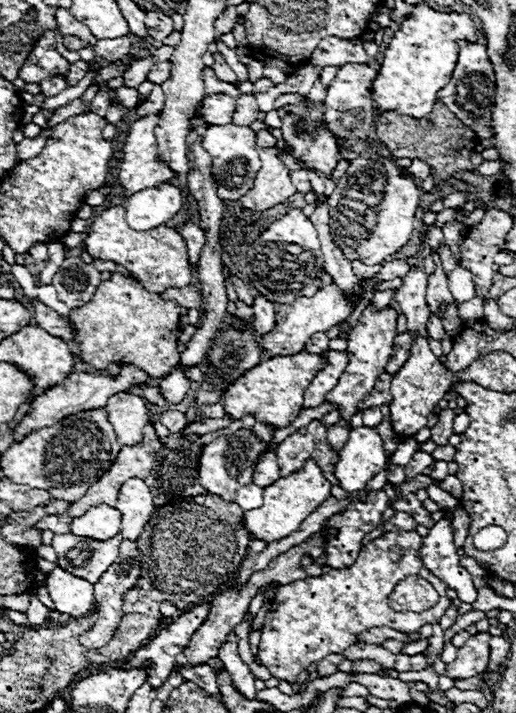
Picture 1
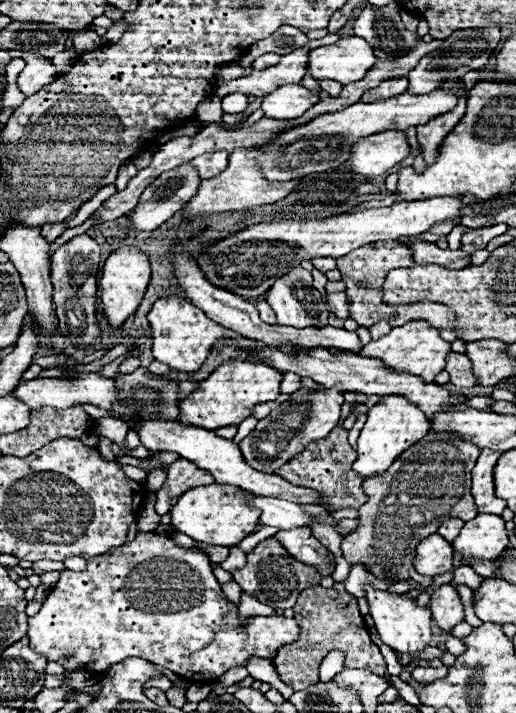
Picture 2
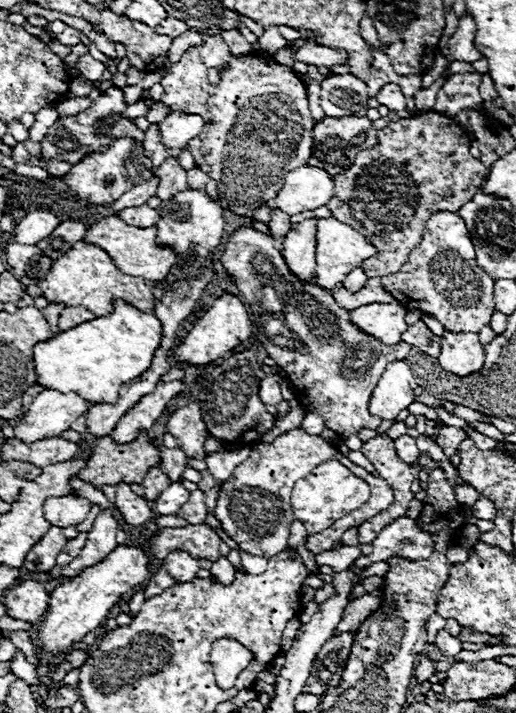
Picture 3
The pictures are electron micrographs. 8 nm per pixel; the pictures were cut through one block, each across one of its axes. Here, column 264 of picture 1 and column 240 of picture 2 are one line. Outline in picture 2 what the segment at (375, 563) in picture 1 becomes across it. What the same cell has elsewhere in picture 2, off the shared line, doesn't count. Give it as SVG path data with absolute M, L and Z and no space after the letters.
M136 532L136 538L132 542L126 542L122 544L120 548L112 548L108 550L106 554L100 554L100 556L92 556L92 558L86 558L86 570L82 572L74 572L74 570L60 570L60 580L58 584L50 590L48 598L44 600L40 612L32 618L28 618L28 638L30 638L30 648L34 652L40 652L40 654L46 654L48 662L58 662L62 664L66 670L70 668L78 668L78 670L86 670L90 674L102 674L106 668L110 668L112 664L118 664L120 660L128 658L128 656L138 656L138 658L146 658L158 666L164 666L168 670L172 670L174 674L178 676L184 676L188 680L198 680L198 682L212 682L212 680L218 680L222 674L226 674L228 670L232 668L240 668L240 666L246 666L246 662L256 656L256 658L266 658L266 660L272 660L276 650L286 646L286 644L292 644L296 638L300 636L300 626L294 618L286 618L286 616L280 616L280 614L274 614L274 616L250 616L246 620L240 620L238 616L238 606L232 604L226 594L222 592L218 580L214 578L212 574L212 562L208 560L208 554L204 554L202 550L198 548L180 548L174 544L172 538L168 536L160 536L156 532Z

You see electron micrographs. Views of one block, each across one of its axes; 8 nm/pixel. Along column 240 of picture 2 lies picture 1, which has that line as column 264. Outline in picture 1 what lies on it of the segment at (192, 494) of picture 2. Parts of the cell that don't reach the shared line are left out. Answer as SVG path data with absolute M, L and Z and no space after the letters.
M306 460L304 468L298 472L292 472L286 478L276 480L264 490L264 504L262 508L256 508L252 512L244 512L244 524L248 524L248 532L252 532L254 538L264 542L274 542L290 536L298 526L330 498L332 484L324 478L324 472L314 460Z

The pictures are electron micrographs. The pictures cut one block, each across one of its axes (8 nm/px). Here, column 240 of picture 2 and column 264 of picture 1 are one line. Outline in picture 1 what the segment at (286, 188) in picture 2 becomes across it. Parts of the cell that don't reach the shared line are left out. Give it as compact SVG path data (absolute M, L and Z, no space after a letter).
M260 148L260 160L262 160L262 168L254 178L252 190L240 198L242 206L254 212L262 212L276 204L282 204L292 194L298 192L276 148Z

